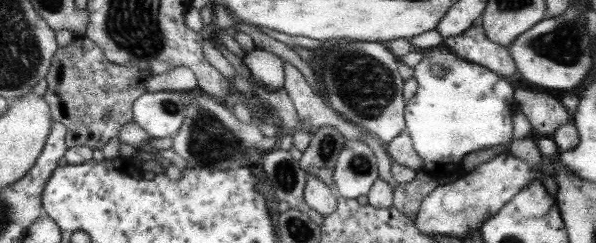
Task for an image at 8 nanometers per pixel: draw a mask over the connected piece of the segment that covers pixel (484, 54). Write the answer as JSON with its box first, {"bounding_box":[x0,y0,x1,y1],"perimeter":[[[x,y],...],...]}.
{"bounding_box":[442,22,515,77],"perimeter":[[[478,22],[463,34],[443,39],[442,47],[450,50],[458,59],[487,67],[501,77],[510,77],[515,73],[515,64],[508,49],[489,42]]]}

